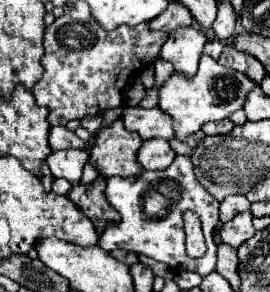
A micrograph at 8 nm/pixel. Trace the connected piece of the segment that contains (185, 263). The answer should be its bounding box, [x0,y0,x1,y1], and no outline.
[99,157,219,275]

